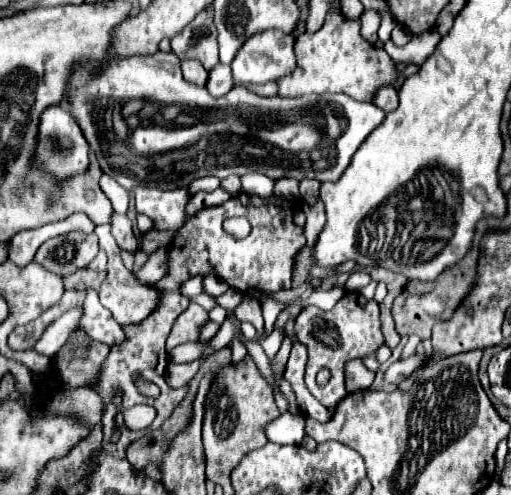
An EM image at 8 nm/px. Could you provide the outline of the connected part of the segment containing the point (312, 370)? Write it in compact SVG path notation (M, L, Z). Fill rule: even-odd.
M355 292L345 294L335 304L333 312L321 312L321 308L317 308L317 306L307 306L297 316L295 336L297 336L299 342L303 342L303 346L309 352L305 384L309 388L309 392L323 406L335 406L335 404L339 404L339 400L343 400L343 396L347 396L347 390L345 390L345 364L355 360L355 358L365 358L365 356L373 354L383 344L383 334L381 334L379 320L379 304L374 300L365 299ZM321 368L331 370L331 380L329 380L327 386L317 386L317 382L315 382L315 376Z

